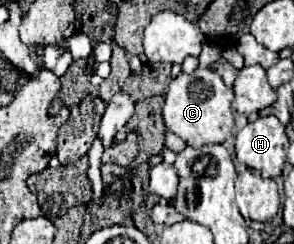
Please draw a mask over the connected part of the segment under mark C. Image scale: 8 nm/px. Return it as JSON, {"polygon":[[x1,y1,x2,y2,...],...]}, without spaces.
{"polygon":[[197,68,193,74,181,72,171,80,169,90,165,94,163,120,169,132,181,136,193,148,201,148,203,144,225,142,233,130,233,112,231,102,235,94,225,86,221,76,213,68]]}

